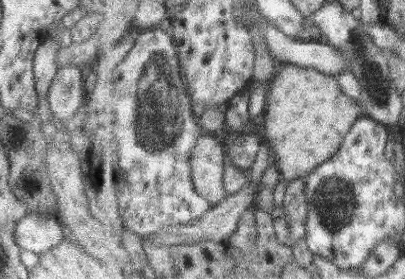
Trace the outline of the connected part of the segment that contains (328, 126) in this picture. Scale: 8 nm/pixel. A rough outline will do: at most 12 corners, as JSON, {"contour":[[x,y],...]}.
{"contour":[[288,63],[265,140],[289,183],[339,154],[366,108],[337,75]]}

